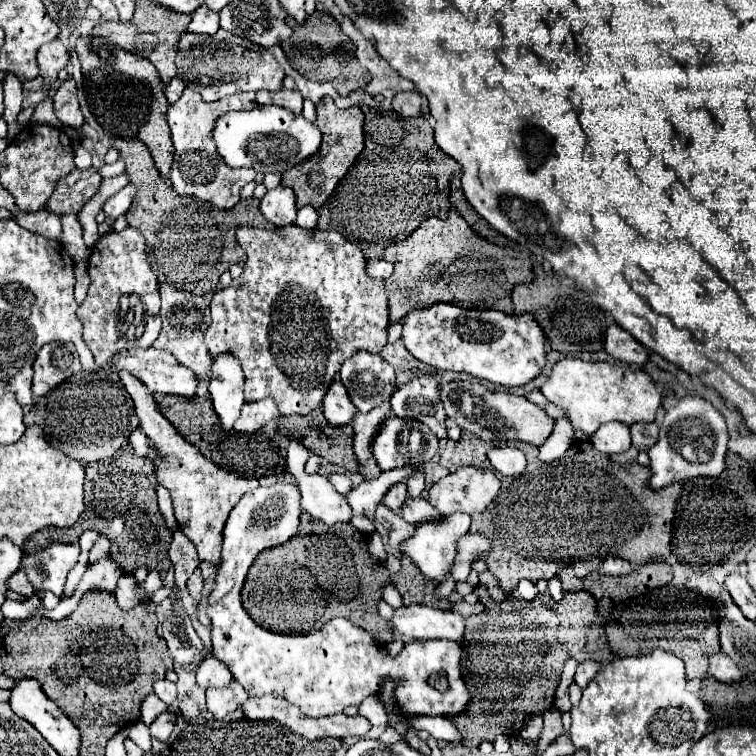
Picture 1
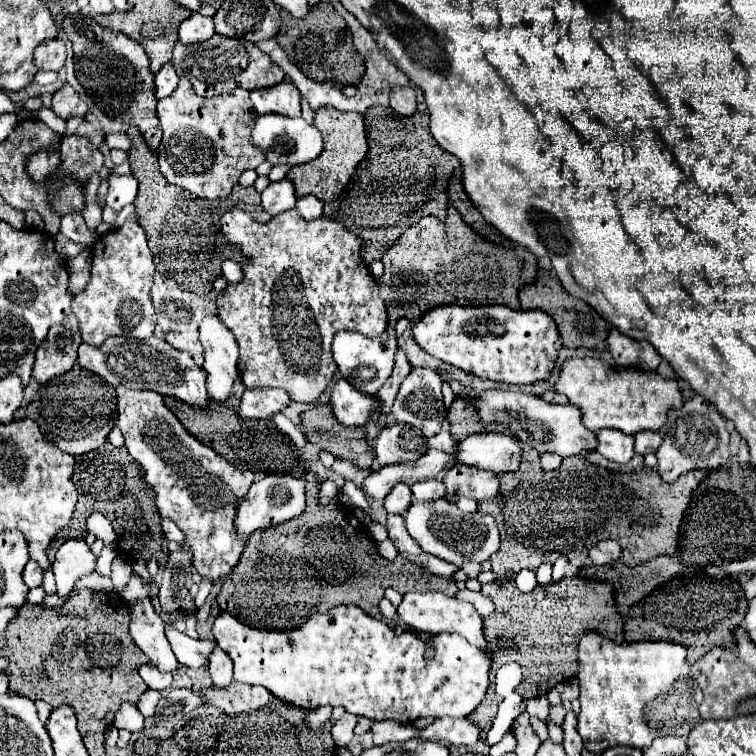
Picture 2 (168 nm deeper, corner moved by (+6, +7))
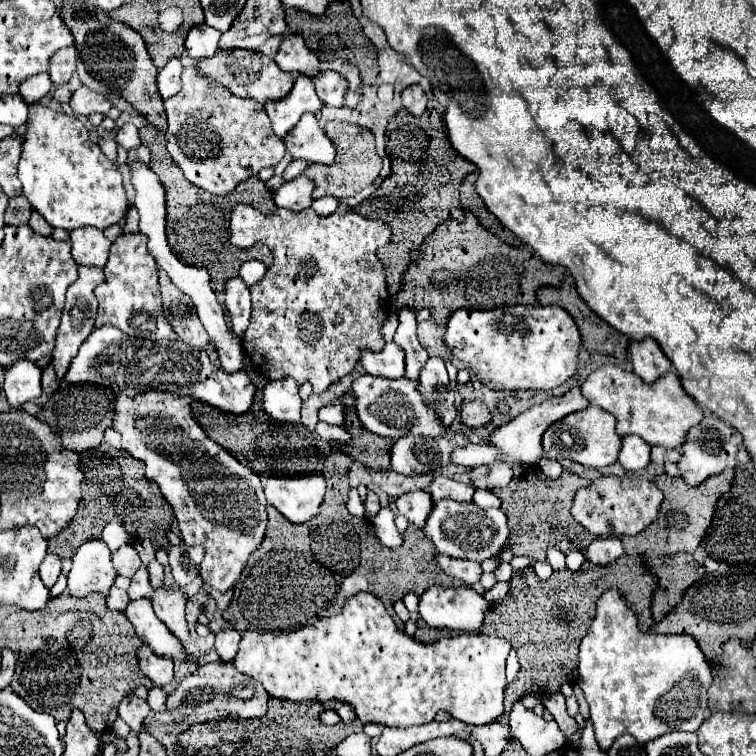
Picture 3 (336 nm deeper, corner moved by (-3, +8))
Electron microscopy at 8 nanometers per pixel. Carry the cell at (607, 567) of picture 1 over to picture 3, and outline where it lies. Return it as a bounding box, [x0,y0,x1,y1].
[584,537,624,565]

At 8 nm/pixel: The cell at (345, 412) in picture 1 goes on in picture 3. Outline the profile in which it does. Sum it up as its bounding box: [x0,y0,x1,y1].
[354,375,452,437]

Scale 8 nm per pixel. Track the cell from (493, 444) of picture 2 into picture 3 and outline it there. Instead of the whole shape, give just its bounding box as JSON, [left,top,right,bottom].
[452,387,588,477]

